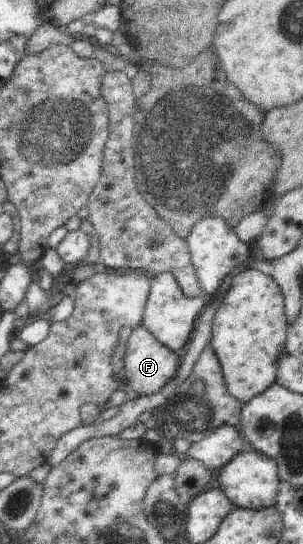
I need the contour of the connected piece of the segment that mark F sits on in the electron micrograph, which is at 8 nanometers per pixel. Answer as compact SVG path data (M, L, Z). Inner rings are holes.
M140 325L138 329L132 331L126 346L125 382L136 393L141 396L157 393L170 379L178 375L177 371L180 366L181 354L164 347L146 327Z

